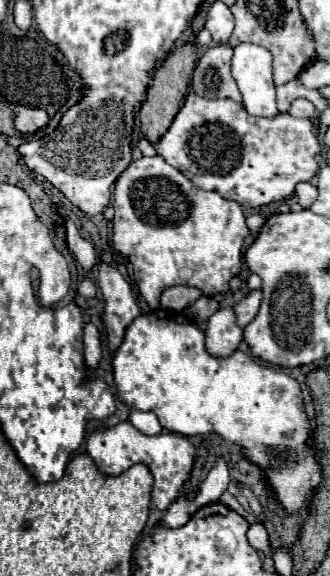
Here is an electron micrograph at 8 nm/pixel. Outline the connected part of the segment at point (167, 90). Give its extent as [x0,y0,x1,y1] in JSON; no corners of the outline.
[139,45,195,143]

